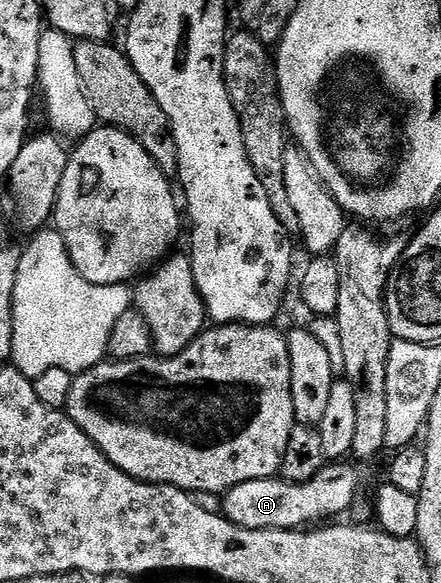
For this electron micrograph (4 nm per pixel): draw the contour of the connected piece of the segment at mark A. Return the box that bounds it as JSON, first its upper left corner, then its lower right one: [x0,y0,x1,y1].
[222,463,360,530]

